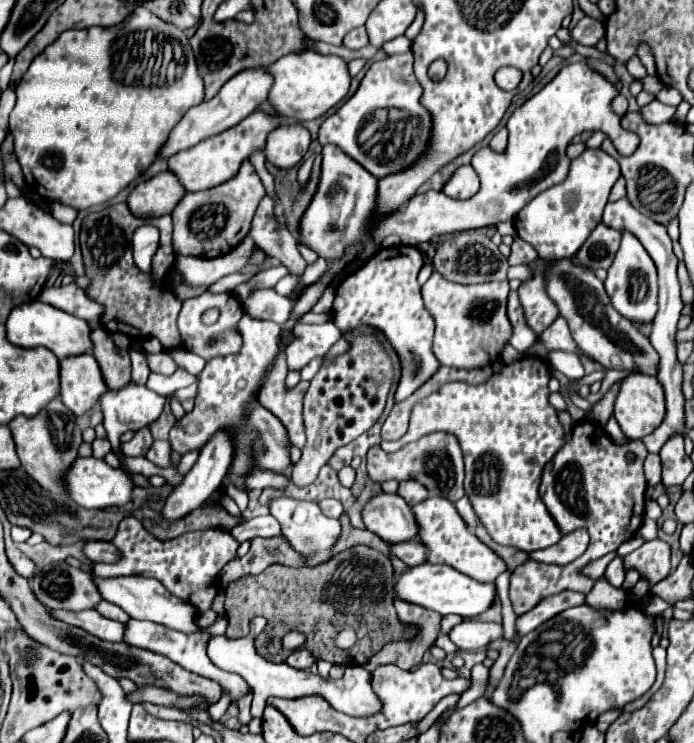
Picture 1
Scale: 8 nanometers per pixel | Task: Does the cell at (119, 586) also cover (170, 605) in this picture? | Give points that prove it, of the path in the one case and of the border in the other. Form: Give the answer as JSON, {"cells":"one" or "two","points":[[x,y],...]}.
{"cells":"one","points":[[136,602]]}

